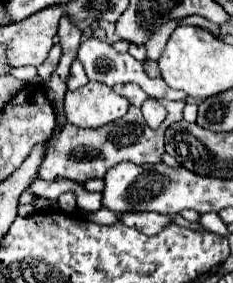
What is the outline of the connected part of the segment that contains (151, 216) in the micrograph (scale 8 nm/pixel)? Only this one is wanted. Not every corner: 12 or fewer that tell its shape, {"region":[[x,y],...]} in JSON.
{"region":[[121,213],[123,225],[155,235],[171,223],[159,213]]}

